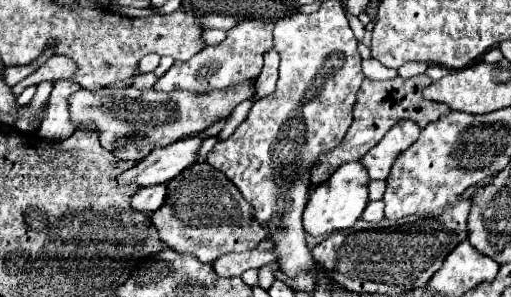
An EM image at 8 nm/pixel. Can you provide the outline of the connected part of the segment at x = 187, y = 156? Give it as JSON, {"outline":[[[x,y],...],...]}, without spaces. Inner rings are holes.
{"outline":[[[228,117],[221,119],[202,133],[182,139],[178,143],[172,143],[164,149],[154,149],[136,167],[128,169],[128,173],[122,173],[118,177],[118,183],[138,183],[140,187],[148,187],[148,185],[170,181],[172,177],[180,175],[186,167],[198,161],[198,151],[202,147],[202,141],[218,134],[227,120]]]}

